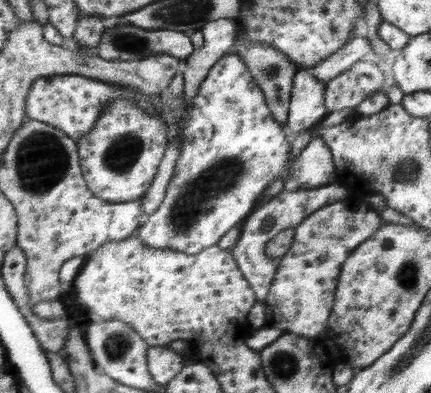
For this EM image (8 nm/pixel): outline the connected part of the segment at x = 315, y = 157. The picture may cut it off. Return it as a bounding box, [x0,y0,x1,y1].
[136,49,336,255]

